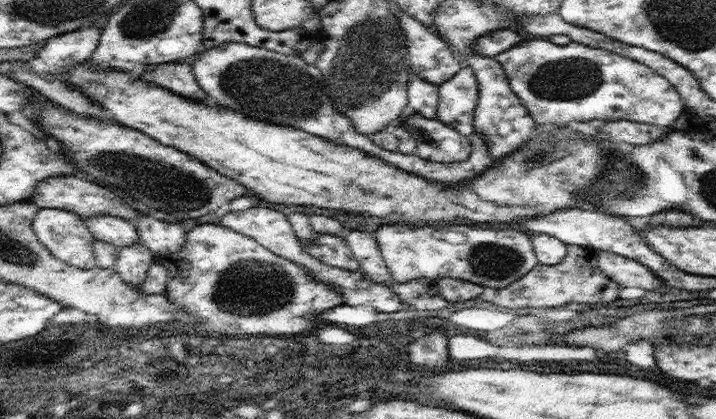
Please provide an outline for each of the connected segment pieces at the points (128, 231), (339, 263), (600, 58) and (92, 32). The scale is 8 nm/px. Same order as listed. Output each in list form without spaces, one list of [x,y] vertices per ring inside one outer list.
[[[110,215],[86,217],[85,223],[94,238],[113,244],[116,249],[140,243],[135,222]]]
[[[319,233],[315,243],[301,241],[302,248],[314,258],[336,268],[360,271],[359,260],[352,254],[346,239],[338,234]]]
[[[548,38],[523,40],[510,47],[510,50],[502,51],[495,59],[503,66],[513,92],[530,111],[535,124],[542,128],[554,129],[574,120],[586,122],[594,119],[606,121],[626,119],[667,128],[678,120],[685,109],[683,99],[674,86],[649,66],[580,42],[571,41],[567,45],[560,46]]]
[[[88,25],[77,31],[50,37],[44,41],[43,47],[35,52],[35,58],[41,58],[50,72],[68,72],[78,63],[91,60],[102,31],[101,28]]]

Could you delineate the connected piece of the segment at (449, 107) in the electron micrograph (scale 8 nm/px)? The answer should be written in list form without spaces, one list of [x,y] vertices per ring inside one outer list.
[[[470,66],[463,67],[452,79],[439,85],[437,119],[460,134],[474,134],[474,113],[479,97],[479,86]]]

